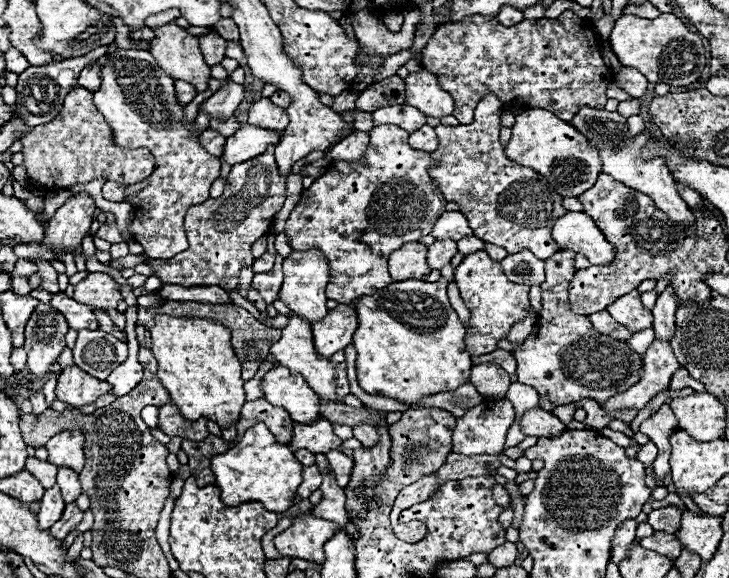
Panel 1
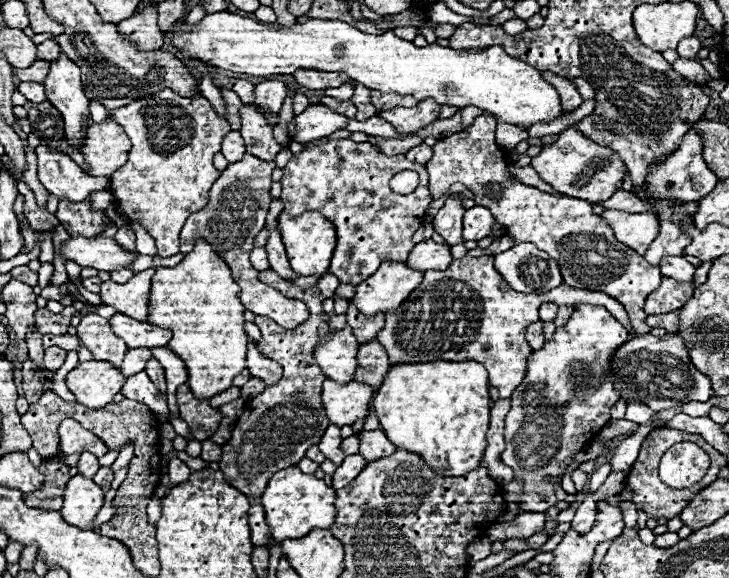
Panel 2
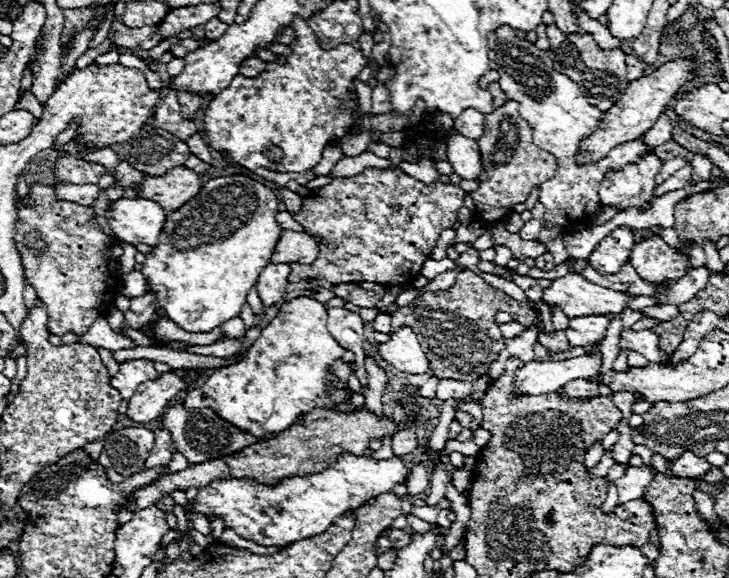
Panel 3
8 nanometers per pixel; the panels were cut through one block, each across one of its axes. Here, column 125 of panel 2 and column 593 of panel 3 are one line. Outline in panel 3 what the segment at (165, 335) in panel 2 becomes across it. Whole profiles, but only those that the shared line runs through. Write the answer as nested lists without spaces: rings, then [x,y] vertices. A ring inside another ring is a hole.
[[[576,316],[570,318],[566,336],[572,346],[584,346],[590,342],[600,342],[606,334],[606,328],[608,328],[606,316]]]

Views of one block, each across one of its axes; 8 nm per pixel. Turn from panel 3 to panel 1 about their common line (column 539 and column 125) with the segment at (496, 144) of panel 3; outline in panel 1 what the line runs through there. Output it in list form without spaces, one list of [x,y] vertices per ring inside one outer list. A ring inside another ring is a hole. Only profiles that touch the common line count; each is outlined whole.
[[[76,86],[64,98],[64,106],[52,122],[38,124],[22,138],[24,168],[32,182],[48,192],[66,190],[76,184],[86,184],[96,178],[106,178],[118,184],[134,184],[154,172],[154,156],[148,148],[122,148],[114,142],[112,128],[92,102],[92,92]]]

